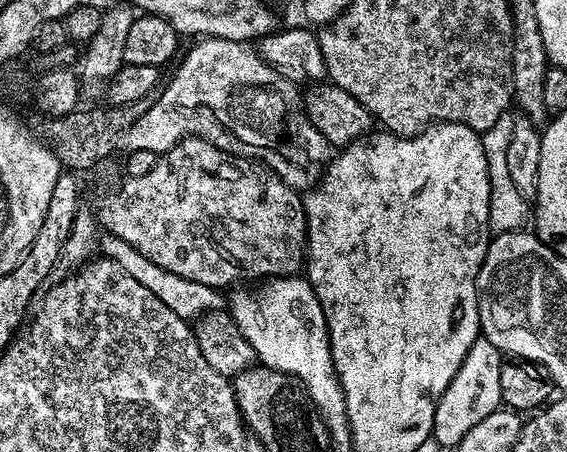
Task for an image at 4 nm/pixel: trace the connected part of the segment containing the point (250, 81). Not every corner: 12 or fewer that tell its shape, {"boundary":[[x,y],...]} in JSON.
{"boundary":[[202,37],[126,132],[312,190],[331,147],[252,45]]}

